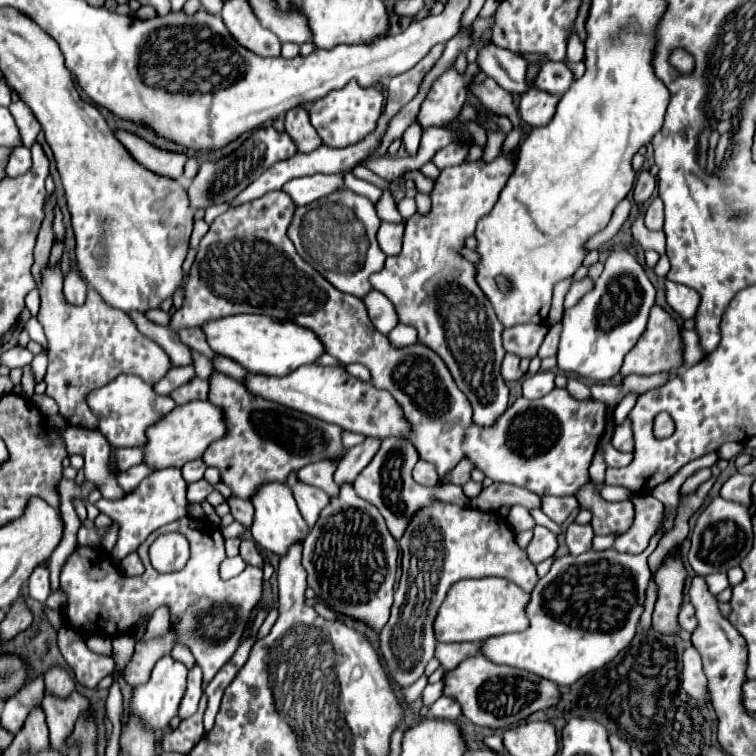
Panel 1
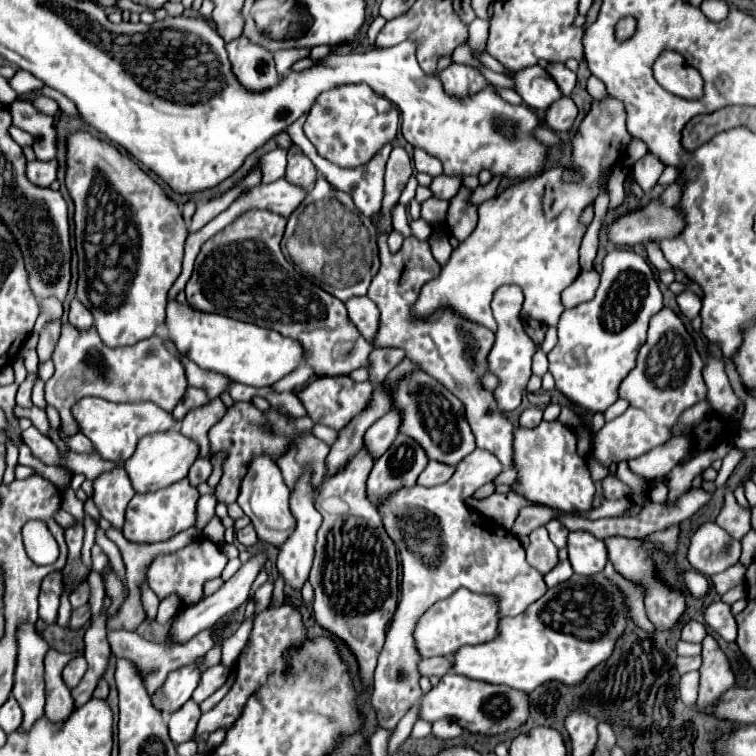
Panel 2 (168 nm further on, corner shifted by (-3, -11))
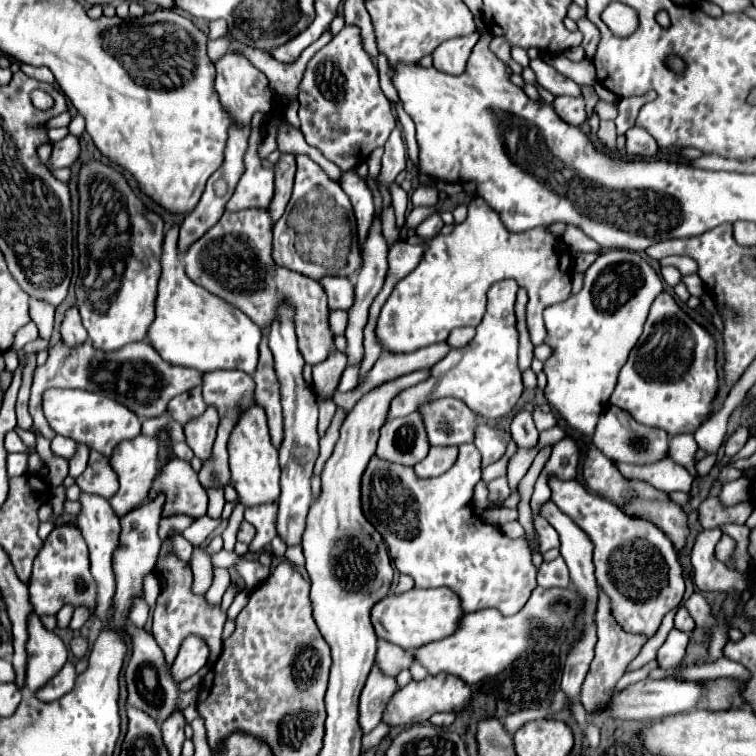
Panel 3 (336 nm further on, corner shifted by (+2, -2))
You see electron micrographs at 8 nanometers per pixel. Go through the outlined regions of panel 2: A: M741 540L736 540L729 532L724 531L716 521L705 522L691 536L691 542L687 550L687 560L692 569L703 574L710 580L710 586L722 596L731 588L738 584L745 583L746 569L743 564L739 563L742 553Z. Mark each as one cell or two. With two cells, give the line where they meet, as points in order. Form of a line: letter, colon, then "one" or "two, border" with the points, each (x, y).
A: two, border (739, 563), (735, 563), (724, 571), (715, 573), (710, 579)

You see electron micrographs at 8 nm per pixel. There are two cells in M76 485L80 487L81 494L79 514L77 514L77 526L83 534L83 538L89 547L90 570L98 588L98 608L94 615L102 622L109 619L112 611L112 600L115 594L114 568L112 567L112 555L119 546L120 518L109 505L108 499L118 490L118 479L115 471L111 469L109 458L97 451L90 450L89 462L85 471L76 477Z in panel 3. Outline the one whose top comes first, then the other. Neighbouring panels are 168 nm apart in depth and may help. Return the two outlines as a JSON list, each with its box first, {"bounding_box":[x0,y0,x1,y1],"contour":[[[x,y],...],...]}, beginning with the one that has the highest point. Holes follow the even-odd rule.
[{"bounding_box":[76,450,118,500],"contour":[[[90,450],[89,462],[85,471],[76,477],[76,485],[80,491],[100,495],[108,500],[118,490],[118,479],[111,469],[109,458],[97,451]]]},{"bounding_box":[77,491,120,622],"contour":[[[81,491],[79,495],[80,510],[77,514],[77,526],[83,534],[83,538],[89,547],[90,570],[98,588],[98,608],[94,615],[102,622],[109,619],[112,611],[112,600],[115,594],[114,568],[112,567],[112,555],[119,546],[120,518],[109,505],[108,500],[100,495],[94,495]]]}]

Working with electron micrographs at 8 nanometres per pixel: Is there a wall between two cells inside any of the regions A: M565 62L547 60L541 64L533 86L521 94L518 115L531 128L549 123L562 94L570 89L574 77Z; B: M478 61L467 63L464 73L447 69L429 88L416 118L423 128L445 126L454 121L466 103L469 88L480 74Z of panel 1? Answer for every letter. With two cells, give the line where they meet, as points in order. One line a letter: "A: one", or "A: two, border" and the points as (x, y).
A: two, border (533, 86), (547, 91), (560, 96)
B: one

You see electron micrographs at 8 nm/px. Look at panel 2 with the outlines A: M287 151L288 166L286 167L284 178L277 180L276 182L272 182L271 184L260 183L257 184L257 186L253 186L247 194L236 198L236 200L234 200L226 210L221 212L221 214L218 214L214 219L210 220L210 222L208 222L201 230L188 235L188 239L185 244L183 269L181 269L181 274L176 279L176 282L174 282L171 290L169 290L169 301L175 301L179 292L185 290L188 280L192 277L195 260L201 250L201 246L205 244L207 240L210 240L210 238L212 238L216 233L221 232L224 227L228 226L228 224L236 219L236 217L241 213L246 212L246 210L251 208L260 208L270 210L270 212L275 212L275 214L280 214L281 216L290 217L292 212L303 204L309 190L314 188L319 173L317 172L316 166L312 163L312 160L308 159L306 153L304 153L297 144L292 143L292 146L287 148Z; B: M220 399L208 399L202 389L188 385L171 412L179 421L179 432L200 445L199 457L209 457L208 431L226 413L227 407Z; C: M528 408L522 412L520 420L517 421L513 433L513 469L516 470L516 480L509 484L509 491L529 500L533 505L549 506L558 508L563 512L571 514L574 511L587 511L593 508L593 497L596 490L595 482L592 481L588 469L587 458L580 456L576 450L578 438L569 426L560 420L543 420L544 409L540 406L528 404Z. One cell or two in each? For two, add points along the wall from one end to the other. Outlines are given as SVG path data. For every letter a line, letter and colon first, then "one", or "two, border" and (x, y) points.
A: two, border (284, 179), (291, 183), (299, 184), (308, 190)
B: two, border (209, 401), (192, 407), (179, 421)
C: two, border (542, 418), (533, 427), (517, 424)

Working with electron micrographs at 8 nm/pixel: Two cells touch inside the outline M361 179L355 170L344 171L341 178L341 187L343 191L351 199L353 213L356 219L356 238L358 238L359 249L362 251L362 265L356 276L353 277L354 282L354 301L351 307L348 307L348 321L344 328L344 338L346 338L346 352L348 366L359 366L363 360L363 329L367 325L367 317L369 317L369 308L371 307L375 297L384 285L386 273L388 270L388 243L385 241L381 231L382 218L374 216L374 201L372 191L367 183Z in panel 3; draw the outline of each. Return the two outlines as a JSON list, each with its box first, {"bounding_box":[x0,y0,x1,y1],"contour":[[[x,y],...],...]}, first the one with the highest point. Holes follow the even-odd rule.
[{"bounding_box":[340,170,375,251],"contour":[[[355,170],[344,171],[340,182],[343,191],[351,199],[351,205],[353,205],[357,223],[356,238],[358,238],[361,251],[364,250],[364,244],[375,218],[372,191],[365,182]]]},{"bounding_box":[344,215,388,366],"contour":[[[378,215],[374,218],[370,232],[364,244],[362,251],[362,265],[356,276],[353,277],[354,282],[354,301],[351,307],[348,307],[348,321],[344,328],[344,338],[346,338],[346,352],[348,366],[359,366],[363,360],[363,329],[367,325],[367,317],[369,317],[369,308],[371,307],[375,297],[384,285],[386,273],[388,270],[388,243],[385,241],[381,231],[382,218]]]}]

